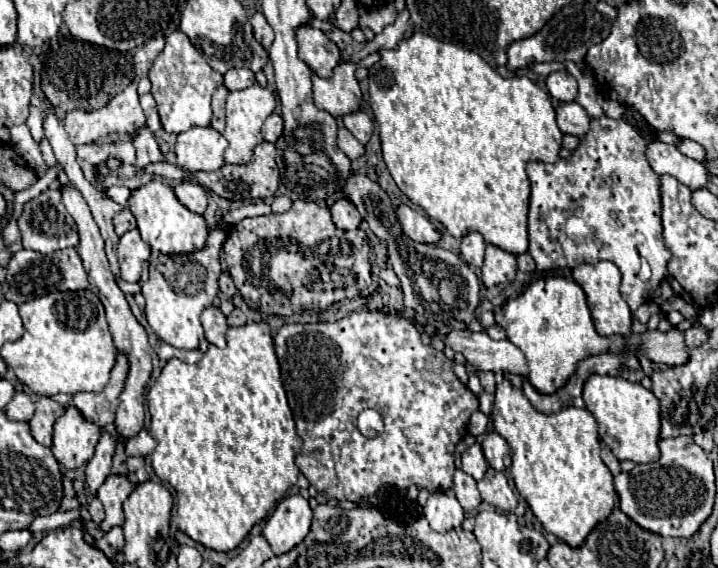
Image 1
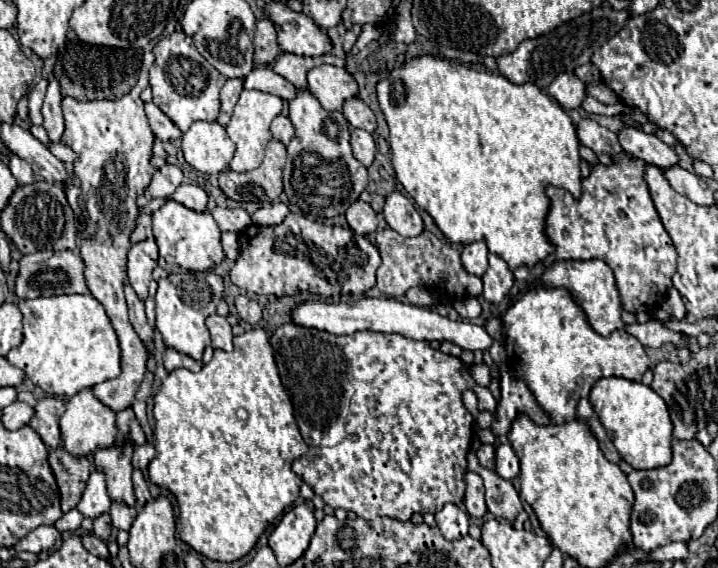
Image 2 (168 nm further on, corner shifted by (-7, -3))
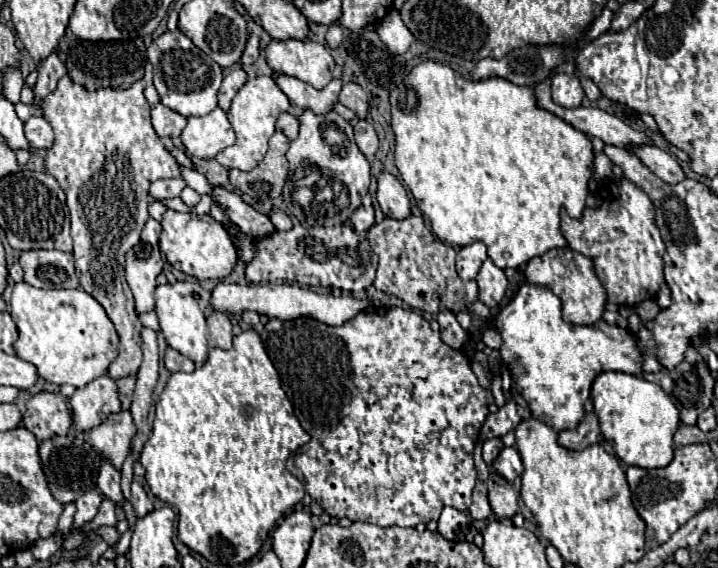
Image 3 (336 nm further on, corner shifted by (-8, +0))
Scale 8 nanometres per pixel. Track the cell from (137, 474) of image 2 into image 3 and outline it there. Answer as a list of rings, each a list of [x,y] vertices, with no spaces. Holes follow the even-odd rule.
[[[134,479],[134,483],[132,483],[130,503],[132,503],[132,507],[134,507],[136,517],[144,517],[146,513],[150,513],[150,511],[154,509],[154,507],[152,507],[152,501],[148,499],[148,495],[146,495],[146,491],[144,491],[144,487],[142,487],[142,483],[138,483],[136,479]]]

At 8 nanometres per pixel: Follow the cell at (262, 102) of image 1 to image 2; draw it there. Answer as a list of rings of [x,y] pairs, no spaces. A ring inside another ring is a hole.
[[[243,90],[241,92],[239,102],[235,104],[233,116],[225,128],[229,138],[237,144],[237,150],[231,160],[231,170],[249,172],[249,170],[255,170],[263,162],[263,152],[273,138],[269,126],[271,126],[273,118],[281,114],[281,110],[283,110],[283,100],[279,96],[273,96],[273,94],[267,94],[261,90]]]

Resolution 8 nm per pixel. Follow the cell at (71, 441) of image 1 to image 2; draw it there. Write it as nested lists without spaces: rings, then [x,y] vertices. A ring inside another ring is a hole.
[[[85,388],[77,392],[69,402],[65,404],[65,414],[61,416],[61,436],[63,436],[63,448],[71,452],[73,456],[89,456],[99,448],[99,444],[113,444],[117,436],[117,426],[115,426],[115,412],[99,402],[93,394],[91,388]]]

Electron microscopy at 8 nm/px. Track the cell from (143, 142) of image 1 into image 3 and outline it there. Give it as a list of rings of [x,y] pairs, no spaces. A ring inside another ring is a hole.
[[[182,177],[174,179],[158,179],[150,187],[150,195],[154,199],[168,199],[168,197],[178,197],[180,191],[186,187],[186,181]]]

